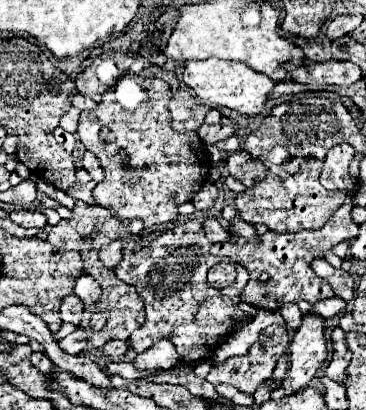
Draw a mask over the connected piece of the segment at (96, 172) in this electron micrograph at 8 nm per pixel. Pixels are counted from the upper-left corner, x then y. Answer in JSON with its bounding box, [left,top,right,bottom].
[82,153,104,183]

